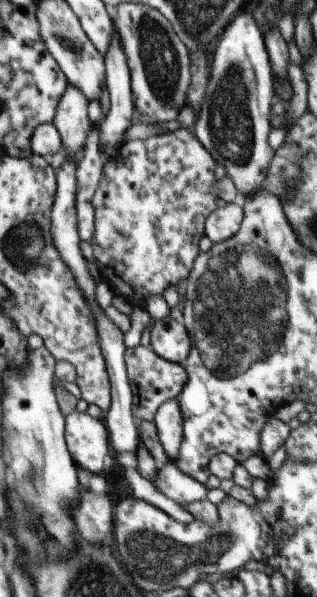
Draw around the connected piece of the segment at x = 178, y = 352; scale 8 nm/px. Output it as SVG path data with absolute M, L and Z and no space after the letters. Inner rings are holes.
M171 316L153 321L150 337L151 348L157 355L167 361L184 365L193 345L184 323L179 323Z

